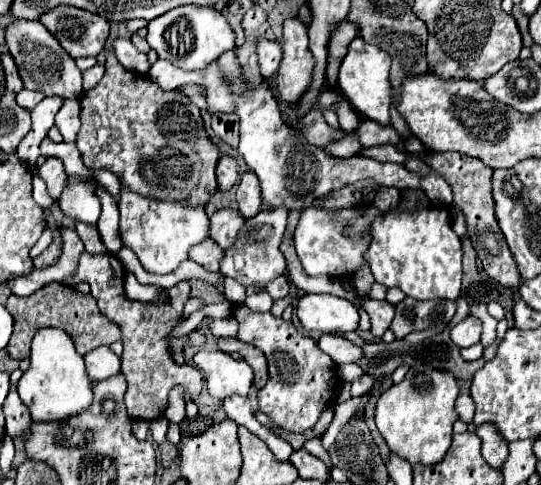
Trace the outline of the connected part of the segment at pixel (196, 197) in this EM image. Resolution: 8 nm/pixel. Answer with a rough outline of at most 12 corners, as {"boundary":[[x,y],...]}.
{"boundary":[[108,52],[80,100],[88,170],[206,206],[218,146],[178,90]]}

